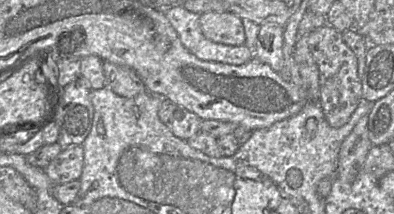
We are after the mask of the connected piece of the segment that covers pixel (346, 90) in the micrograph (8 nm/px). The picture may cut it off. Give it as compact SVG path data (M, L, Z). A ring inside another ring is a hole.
M325 24L296 41L293 59L298 64L315 63L319 72L319 103L325 119L333 128L347 123L362 99L362 83L358 75L357 59L346 45L342 33Z

